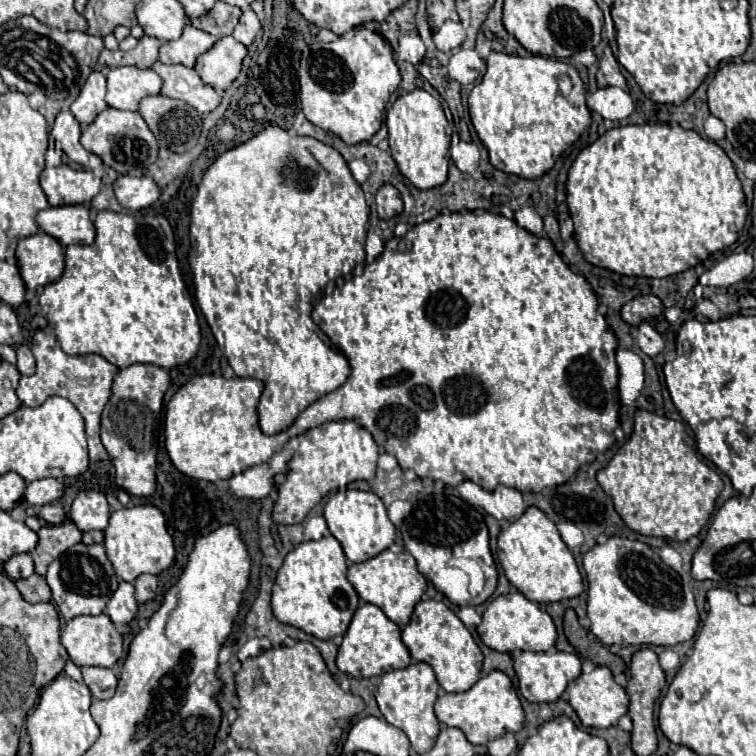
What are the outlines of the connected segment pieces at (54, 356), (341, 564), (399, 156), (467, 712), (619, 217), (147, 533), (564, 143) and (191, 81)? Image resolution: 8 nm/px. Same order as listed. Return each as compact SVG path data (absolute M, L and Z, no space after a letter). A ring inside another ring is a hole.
M36 330L32 338L32 354L36 358L36 372L32 376L20 378L18 386L18 398L24 406L38 406L42 404L48 396L62 396L70 400L78 412L84 418L86 424L86 438L88 438L88 450L92 460L108 460L108 452L100 442L100 414L112 394L112 380L120 372L118 366L110 364L106 358L98 354L86 354L86 356L68 356L62 352L56 334L52 330ZM74 368L74 380L66 374L66 370Z
M324 536L314 542L302 542L286 556L282 568L278 570L272 588L274 616L280 622L300 628L306 634L322 640L344 634L360 604L356 590L346 578L346 568L346 556L334 536Z
M414 90L406 96L398 96L386 114L390 154L398 164L398 170L420 190L436 188L446 182L448 162L450 162L450 134L448 120L440 102L426 90Z
M500 670L486 674L466 692L440 696L434 710L440 722L444 722L446 726L460 728L472 744L488 744L490 740L500 738L506 732L514 734L524 726L524 710L520 706L520 698L514 690L512 680Z
M645 123L642 126L618 126L608 130L606 134L602 134L592 146L584 148L576 162L572 164L570 172L568 172L568 182L566 182L566 202L570 208L570 216L574 220L574 238L584 254L584 258L594 264L594 266L602 266L608 268L612 272L624 274L624 276L648 276L648 278L666 278L672 274L680 274L700 262L704 262L710 254L728 248L730 244L734 244L744 228L746 216L748 216L748 208L746 208L746 198L744 198L744 190L742 184L736 176L734 164L732 160L726 156L726 152L712 140L702 138L698 132L694 130L684 130L678 124L662 124L662 123Z
M152 504L112 512L110 524L104 530L104 546L116 576L126 582L134 582L140 574L160 574L174 561L174 543L166 530L166 518Z
M492 52L486 64L488 70L482 82L468 96L476 134L486 146L494 168L522 178L540 178L592 122L584 82L574 66L546 56L520 58Z
M156 62L152 70L162 78L162 96L178 98L190 104L200 116L212 112L220 104L220 94L204 84L196 70L186 66L166 66L162 62Z

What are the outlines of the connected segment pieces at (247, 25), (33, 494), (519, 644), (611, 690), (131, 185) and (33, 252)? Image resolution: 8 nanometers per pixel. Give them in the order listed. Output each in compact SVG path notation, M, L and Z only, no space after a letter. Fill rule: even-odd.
M244 10L242 16L240 16L238 26L234 28L234 34L232 34L232 36L234 36L238 42L242 42L244 46L250 46L250 44L254 42L254 38L256 38L258 30L260 30L260 20L258 20L258 16L256 16L252 10Z
M44 478L44 480L34 480L26 486L24 500L30 506L44 506L50 502L56 502L62 496L64 482L56 478Z
M512 592L512 594L494 598L486 606L486 610L482 614L482 622L478 626L478 636L482 638L482 642L488 648L492 648L496 652L514 652L514 648L546 652L546 650L554 648L556 626L554 626L552 618L544 610L538 608L536 602L530 602L520 592Z
M596 666L590 674L580 674L578 680L572 680L566 688L568 692L568 702L580 716L584 726L594 726L594 728L610 728L616 726L620 716L628 712L628 696L626 690L614 682L612 672L606 666Z
M118 176L114 182L114 194L124 208L142 210L158 200L160 188L150 176Z
M44 232L20 240L16 260L26 290L56 282L64 272L64 250L58 240Z

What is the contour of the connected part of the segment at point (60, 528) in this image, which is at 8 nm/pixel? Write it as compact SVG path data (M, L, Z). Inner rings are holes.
M64 520L58 526L42 526L38 532L38 546L30 552L36 574L46 576L46 568L52 560L56 560L66 548L78 544L82 540L82 532L72 520Z

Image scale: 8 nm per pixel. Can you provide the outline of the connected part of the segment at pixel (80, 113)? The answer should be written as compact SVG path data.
M92 72L84 88L80 90L80 96L72 102L70 112L82 126L88 126L108 106L104 96L106 96L106 78L102 72Z

